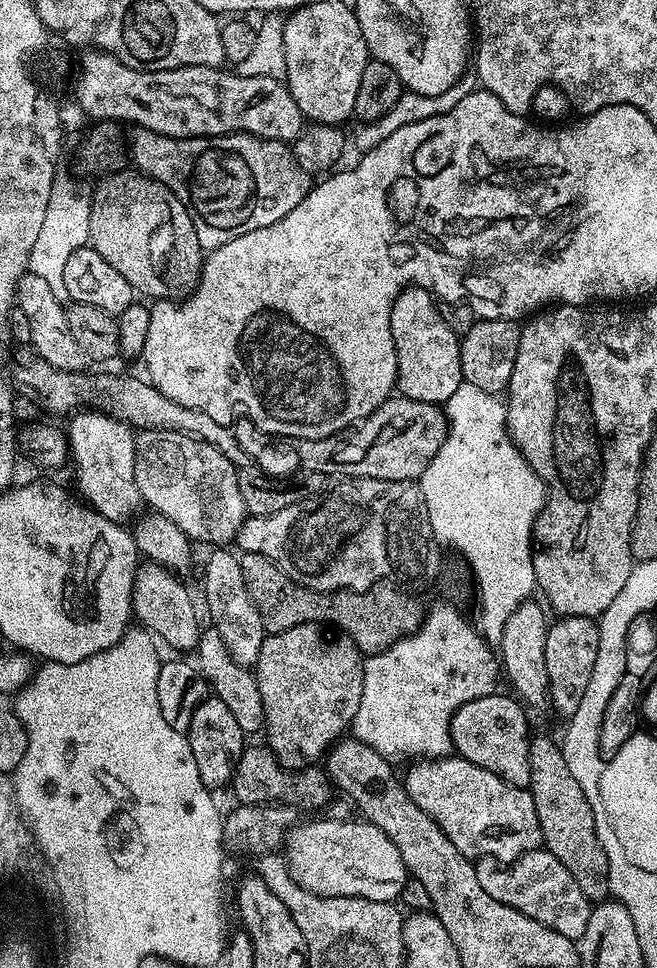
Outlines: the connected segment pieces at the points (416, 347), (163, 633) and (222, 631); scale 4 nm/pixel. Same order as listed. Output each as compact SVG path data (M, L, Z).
M411 286L403 288L398 294L398 298L394 302L394 306L390 310L390 334L394 338L394 350L398 358L398 366L396 367L396 388L399 395L410 398L414 402L430 402L441 406L447 405L450 394L454 394L454 390L458 390L458 386L464 383L464 375L462 374L462 362L460 361L460 342L461 337L454 334L454 330L450 330L450 326L446 326L446 318L442 318L440 313L440 304L437 297L433 296L427 288L413 288Z
M144 562L137 567L134 586L132 587L132 615L143 627L152 633L153 637L165 640L172 648L177 648L177 653L188 654L195 649L196 643L200 640L202 623L196 617L196 604L192 601L192 596L188 593L188 588L184 584L179 584L177 573L170 572L160 564Z
M212 550L204 564L204 600L208 603L211 627L218 630L230 658L243 668L251 669L262 650L266 635L263 620L251 600L243 578L241 557L232 550Z

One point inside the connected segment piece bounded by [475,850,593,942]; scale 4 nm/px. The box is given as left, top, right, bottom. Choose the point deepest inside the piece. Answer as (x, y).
(536, 884)

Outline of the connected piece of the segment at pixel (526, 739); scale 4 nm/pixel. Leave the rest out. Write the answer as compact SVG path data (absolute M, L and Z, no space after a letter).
M493 694L474 698L454 713L450 722L452 747L464 760L498 774L506 782L519 788L530 785L530 742L528 716L525 705L515 695Z

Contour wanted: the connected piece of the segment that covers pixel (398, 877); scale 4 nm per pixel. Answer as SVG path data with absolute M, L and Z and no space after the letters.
M312 818L309 824L303 822L297 823L295 827L289 831L283 845L283 859L286 861L286 872L291 879L296 881L299 888L305 892L312 892L315 896L357 896L363 900L373 900L374 902L382 902L383 904L395 901L403 886L410 879L408 875L408 867L402 862L402 854L398 854L398 846L394 846L394 842L390 842L390 838L386 838L386 834L382 834L382 830L378 830L378 826L368 823L363 818L355 818L356 820L316 820L320 818Z

